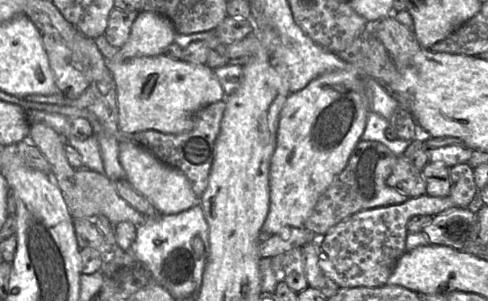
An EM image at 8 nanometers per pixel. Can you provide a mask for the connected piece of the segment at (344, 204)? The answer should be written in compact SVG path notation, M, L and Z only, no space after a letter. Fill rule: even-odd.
M360 140L345 169L320 196L304 227L316 235L325 235L332 227L351 215L366 209L401 204L409 197L387 184L397 156L384 144Z

